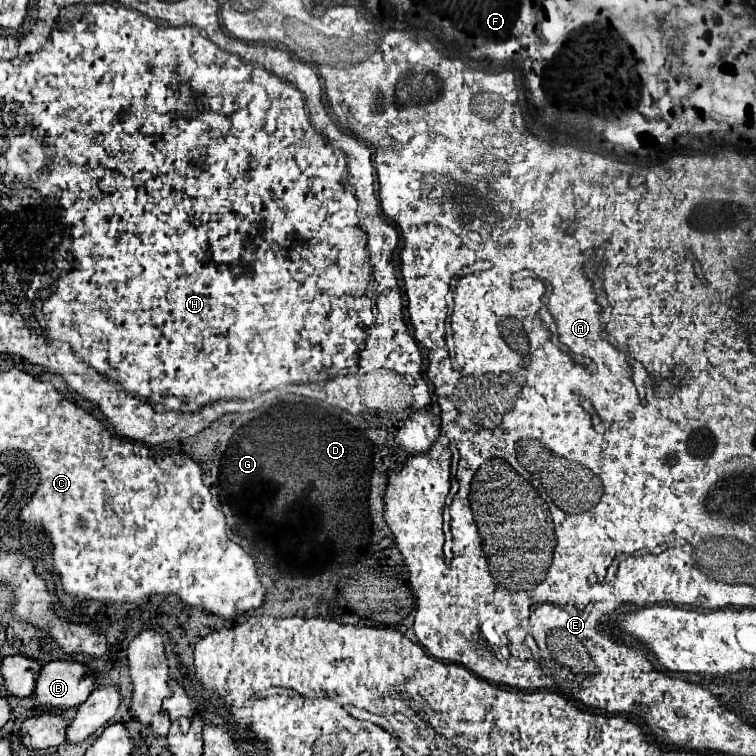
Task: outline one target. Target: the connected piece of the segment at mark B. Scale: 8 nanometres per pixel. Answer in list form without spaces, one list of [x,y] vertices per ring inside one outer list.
[[[51,661],[35,679],[33,699],[43,711],[65,711],[81,705],[93,691],[93,677],[81,663]]]

